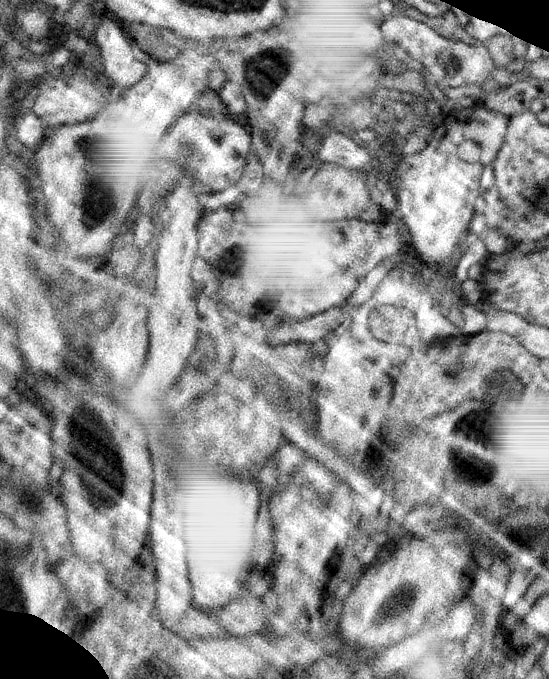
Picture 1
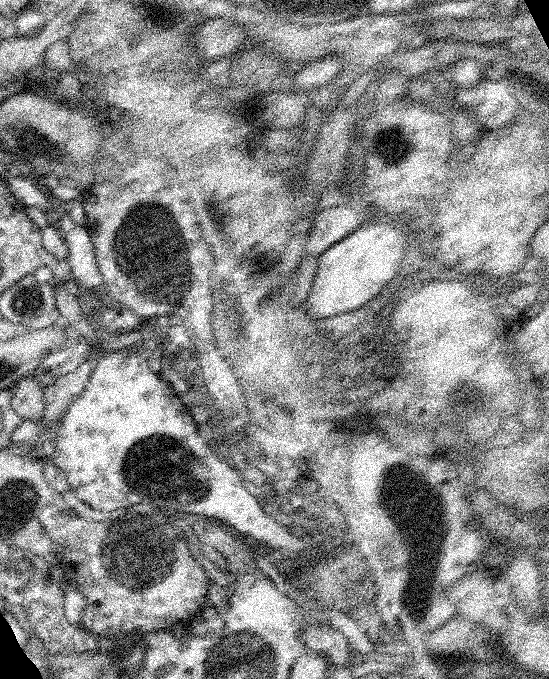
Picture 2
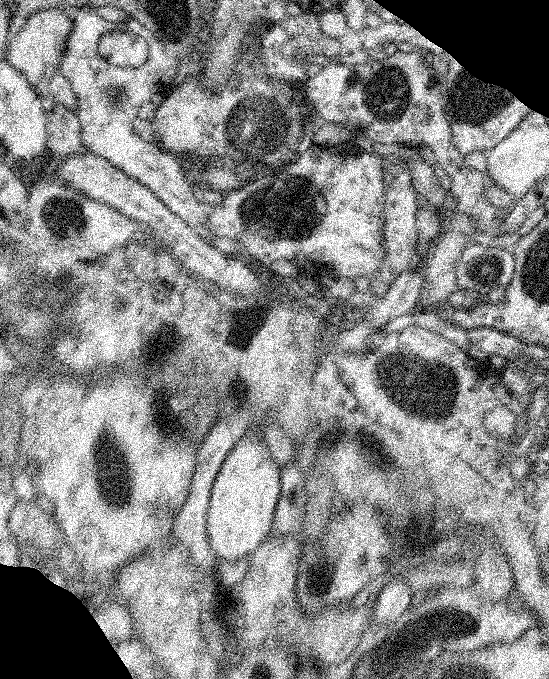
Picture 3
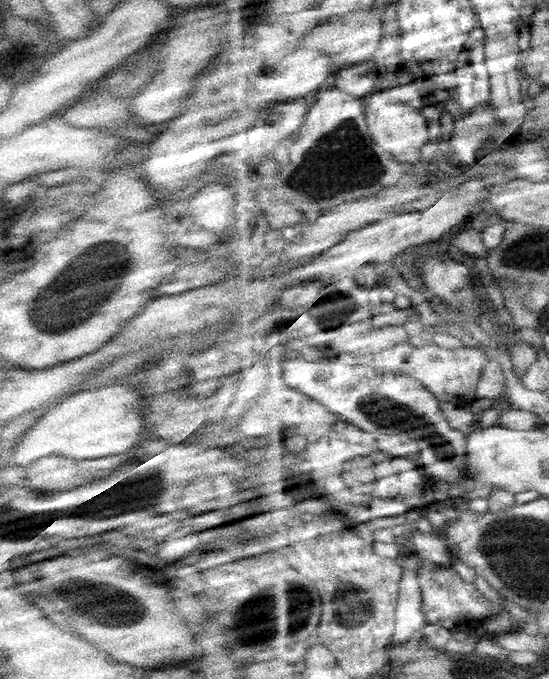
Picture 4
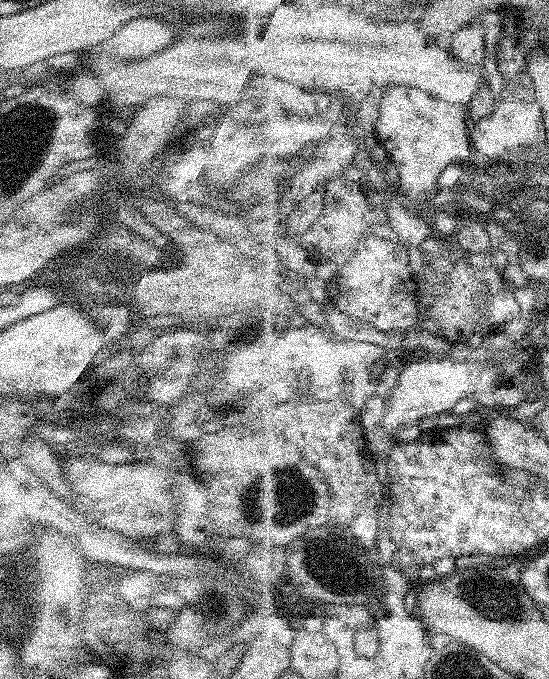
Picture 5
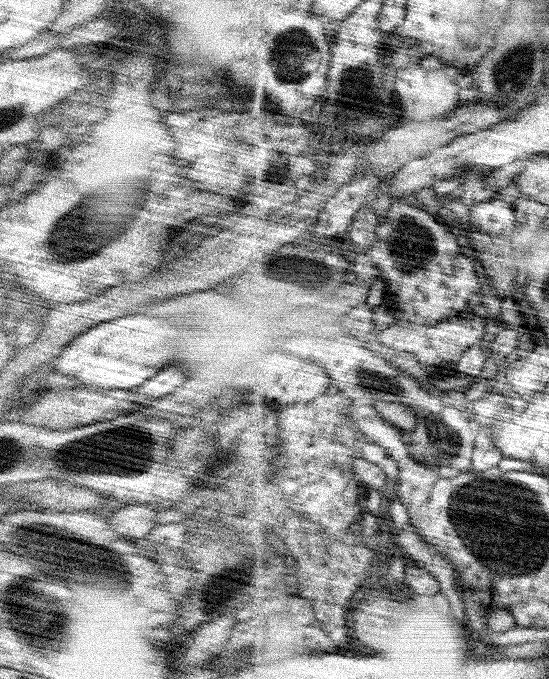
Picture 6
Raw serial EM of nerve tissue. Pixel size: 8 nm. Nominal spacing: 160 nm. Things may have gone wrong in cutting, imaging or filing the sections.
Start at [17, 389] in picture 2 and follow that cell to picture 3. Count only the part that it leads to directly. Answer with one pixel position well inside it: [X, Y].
[427, 177]

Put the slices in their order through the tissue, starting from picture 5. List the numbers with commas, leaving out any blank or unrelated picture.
5, 1, 4, 6, 3, 2

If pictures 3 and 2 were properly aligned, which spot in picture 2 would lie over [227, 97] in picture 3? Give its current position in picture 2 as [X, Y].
[147, 597]

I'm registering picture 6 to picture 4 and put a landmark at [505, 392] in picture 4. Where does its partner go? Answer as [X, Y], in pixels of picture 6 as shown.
[488, 360]

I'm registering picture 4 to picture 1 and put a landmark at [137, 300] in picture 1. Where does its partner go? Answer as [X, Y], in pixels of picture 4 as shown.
[239, 259]

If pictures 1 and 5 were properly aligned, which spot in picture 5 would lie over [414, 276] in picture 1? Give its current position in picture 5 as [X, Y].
[400, 379]

